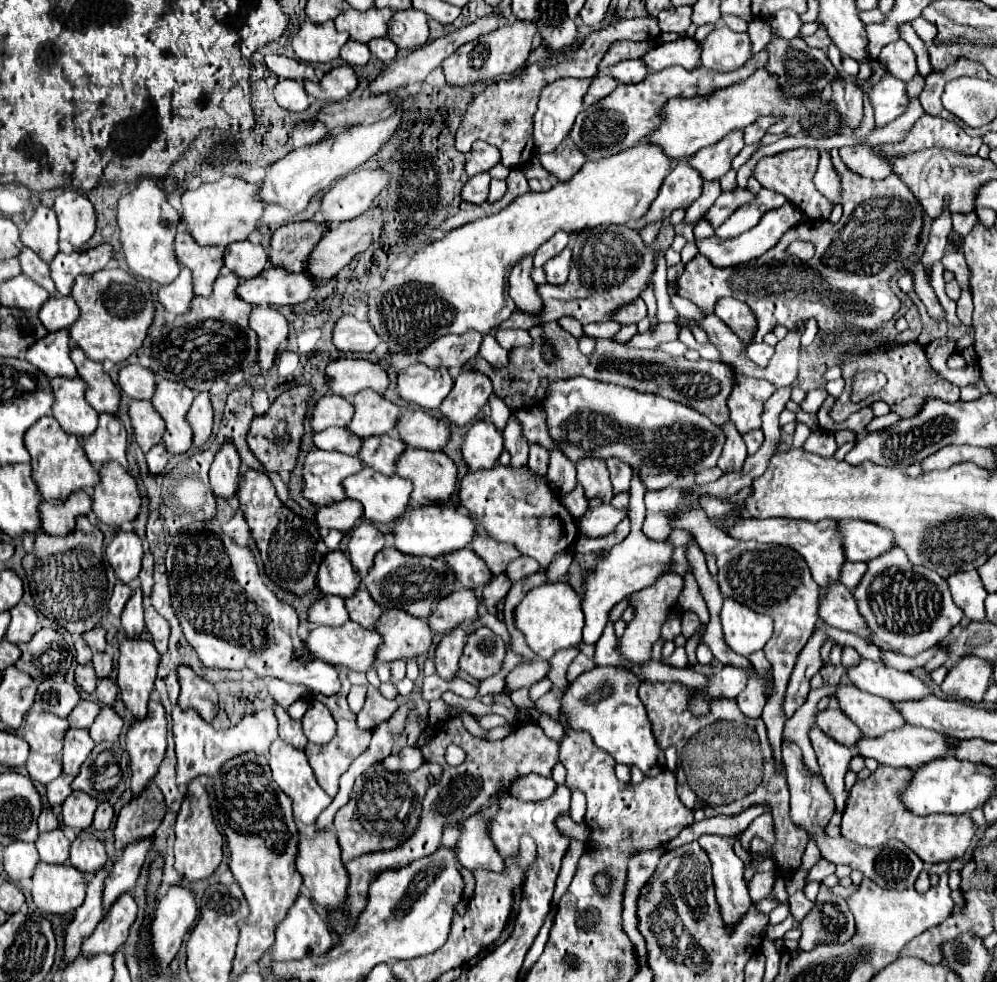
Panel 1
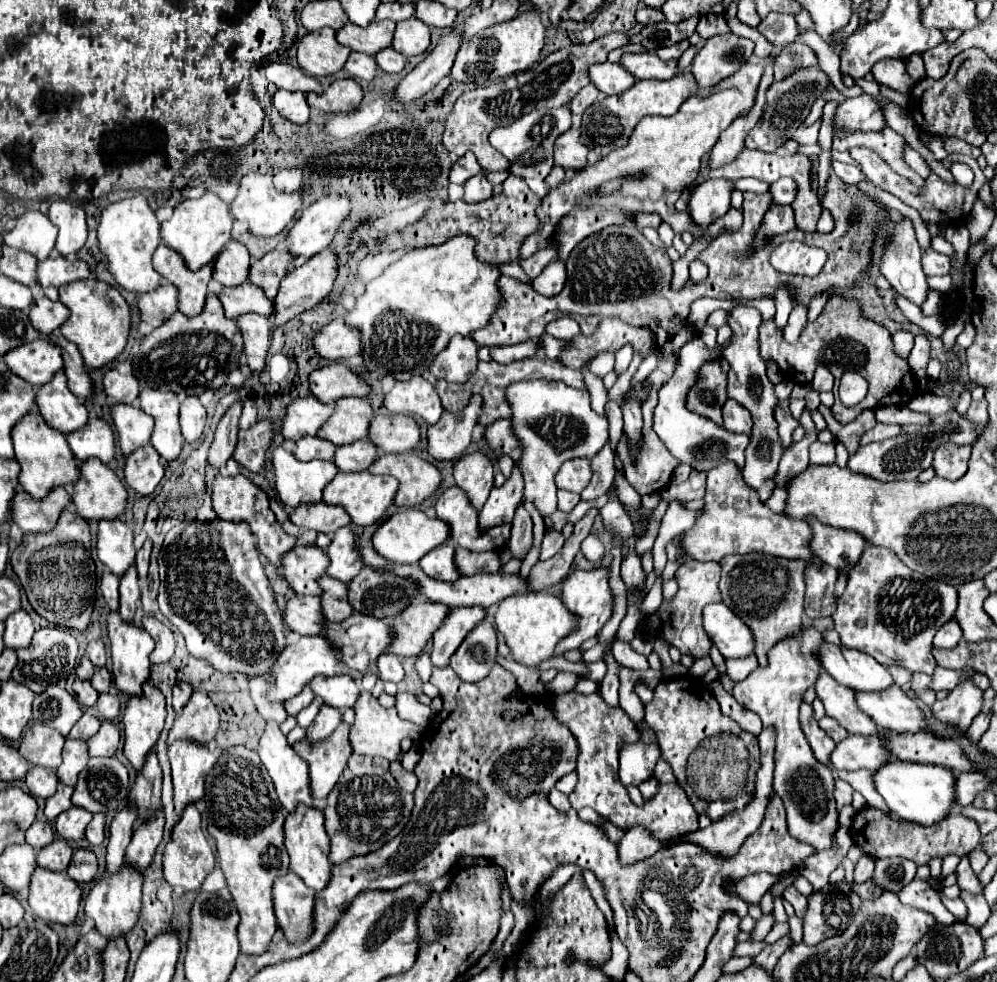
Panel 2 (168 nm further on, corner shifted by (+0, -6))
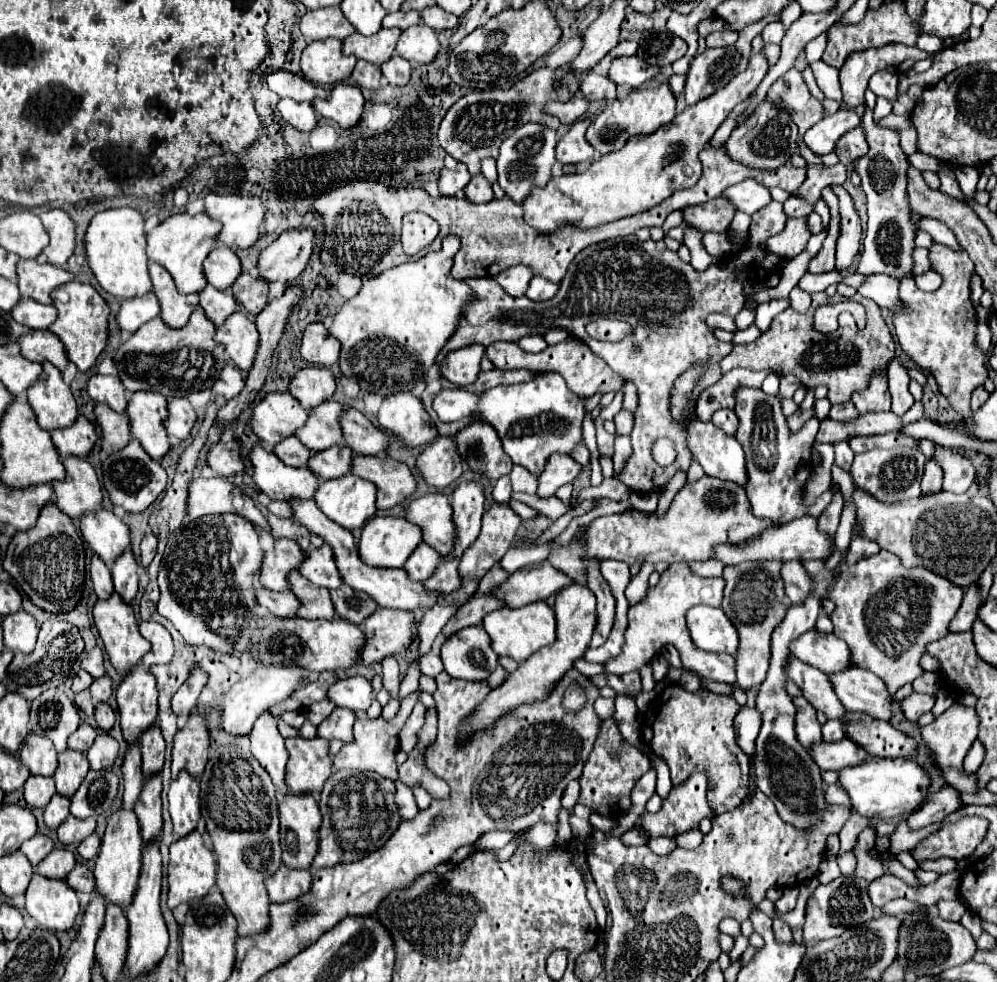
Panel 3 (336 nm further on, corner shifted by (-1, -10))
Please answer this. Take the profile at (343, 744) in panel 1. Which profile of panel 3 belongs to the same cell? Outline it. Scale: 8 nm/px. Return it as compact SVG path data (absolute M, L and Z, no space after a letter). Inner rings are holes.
M288 738L286 748L290 762L286 766L286 784L292 794L320 792L332 776L332 758L328 752L330 742L324 738Z

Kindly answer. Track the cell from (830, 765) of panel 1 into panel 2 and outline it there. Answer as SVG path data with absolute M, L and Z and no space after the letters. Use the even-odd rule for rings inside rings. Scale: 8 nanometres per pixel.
M807 702L801 704L801 728L803 728L803 732L805 732L807 742L809 742L811 748L813 748L815 758L817 758L821 764L825 764L825 766L831 766L831 764L829 764L829 756L831 756L831 752L833 752L833 748L835 748L835 742L819 728L817 720L813 718L813 708L811 708L811 704L807 704Z

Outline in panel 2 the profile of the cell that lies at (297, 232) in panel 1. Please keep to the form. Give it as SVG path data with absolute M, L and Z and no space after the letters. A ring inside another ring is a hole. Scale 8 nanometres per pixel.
M271 250L261 260L251 264L247 280L253 282L255 286L259 286L265 292L265 296L269 300L273 300L277 296L279 282L283 280L289 262L293 262L293 258L291 258L291 254L287 254L287 250L281 250L281 252Z

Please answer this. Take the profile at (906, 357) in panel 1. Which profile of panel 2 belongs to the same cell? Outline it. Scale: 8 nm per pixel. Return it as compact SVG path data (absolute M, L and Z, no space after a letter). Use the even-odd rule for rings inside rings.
M833 294L829 298L829 302L825 304L823 312L817 316L815 322L805 324L805 330L801 332L801 338L795 344L791 344L783 338L783 332L775 326L773 318L765 320L759 330L759 354L765 362L767 360L777 362L783 378L793 380L795 384L809 384L813 380L815 370L819 366L825 366L835 378L835 388L833 388L835 404L831 410L833 410L835 418L843 424L855 420L859 416L859 412L865 408L907 404L917 392L917 384L911 376L907 360L899 358L893 352L893 342L891 342L889 330L885 326L865 318L861 312L861 306L855 300L843 298L839 294ZM847 370L861 374L869 384L867 398L849 408L839 400L839 394L837 394L839 378Z

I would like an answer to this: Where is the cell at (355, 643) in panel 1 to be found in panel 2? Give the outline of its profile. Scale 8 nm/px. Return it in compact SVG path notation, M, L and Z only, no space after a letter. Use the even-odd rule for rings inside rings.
M284 628L287 646L277 660L273 662L273 666L269 668L269 672L265 672L265 678L269 682L267 690L265 690L265 698L269 702L285 702L293 696L297 696L303 686L307 686L315 676L333 676L335 670L339 668L339 652L333 648L333 644L327 638L321 636L301 636L289 628Z

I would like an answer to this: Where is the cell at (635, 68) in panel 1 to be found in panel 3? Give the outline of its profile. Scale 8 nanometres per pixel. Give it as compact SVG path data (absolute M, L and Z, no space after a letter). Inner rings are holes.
M588 72L582 76L580 84L582 94L594 102L594 100L614 100L616 98L616 84L608 76L600 76L596 72Z

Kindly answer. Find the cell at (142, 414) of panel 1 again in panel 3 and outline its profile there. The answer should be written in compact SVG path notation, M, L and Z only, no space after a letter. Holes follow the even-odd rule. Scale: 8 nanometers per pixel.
M96 404L94 408L98 424L102 428L102 450L106 454L114 454L122 450L132 440L130 418L126 414L118 414L110 410L110 406Z

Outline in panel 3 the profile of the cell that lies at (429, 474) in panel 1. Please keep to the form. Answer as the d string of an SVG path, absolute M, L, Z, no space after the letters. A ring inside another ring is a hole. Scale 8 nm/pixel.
M354 456L352 474L378 486L378 510L390 510L416 492L410 468L388 456Z

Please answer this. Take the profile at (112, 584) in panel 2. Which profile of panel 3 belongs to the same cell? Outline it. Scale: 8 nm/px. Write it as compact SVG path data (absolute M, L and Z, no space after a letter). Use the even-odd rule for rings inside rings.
M92 558L92 566L90 566L90 574L92 574L92 584L94 584L94 592L100 600L110 598L114 594L114 584L112 584L112 572L110 568L98 558Z

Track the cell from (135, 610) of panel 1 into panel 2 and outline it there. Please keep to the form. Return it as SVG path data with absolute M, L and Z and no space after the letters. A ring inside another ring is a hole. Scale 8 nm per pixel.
M131 566L129 570L125 570L125 574L119 578L121 586L119 586L119 614L123 620L131 622L135 608L137 608L137 600L139 600L139 588L137 588L137 570L135 566Z

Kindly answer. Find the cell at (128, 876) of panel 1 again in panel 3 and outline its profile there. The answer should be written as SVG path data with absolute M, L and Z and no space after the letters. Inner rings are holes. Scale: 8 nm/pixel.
M156 774L154 778L144 780L142 786L142 798L138 800L138 806L134 806L134 814L140 822L140 834L144 844L150 844L156 840L162 832L162 778Z

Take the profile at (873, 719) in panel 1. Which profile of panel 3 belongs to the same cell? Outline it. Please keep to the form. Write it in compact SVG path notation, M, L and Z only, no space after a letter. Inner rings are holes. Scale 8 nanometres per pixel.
M792 656L788 662L788 676L802 688L804 698L816 710L822 710L828 718L844 720L846 708L842 706L840 698L834 694L834 686L830 682L828 674L824 674L818 668L808 666Z

